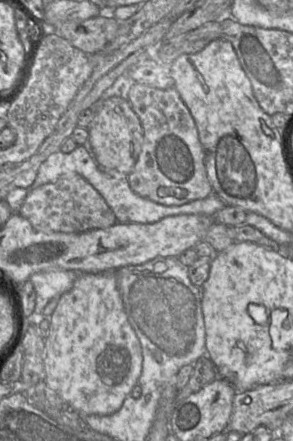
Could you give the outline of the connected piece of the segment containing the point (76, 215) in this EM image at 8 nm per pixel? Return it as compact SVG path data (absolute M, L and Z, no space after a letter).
M65 175L29 192L19 212L33 227L46 233L80 233L108 228L117 223L104 198L80 175Z

